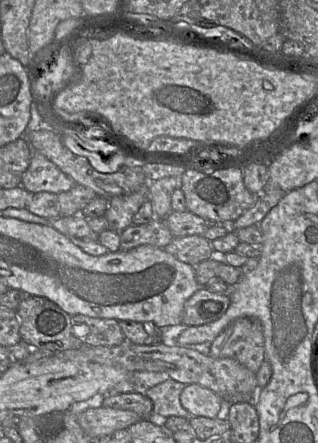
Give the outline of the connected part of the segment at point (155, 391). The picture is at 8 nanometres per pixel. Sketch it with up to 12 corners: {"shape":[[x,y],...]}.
{"shape":[[168,378],[148,388],[153,417],[189,419],[180,395],[185,384]]}

